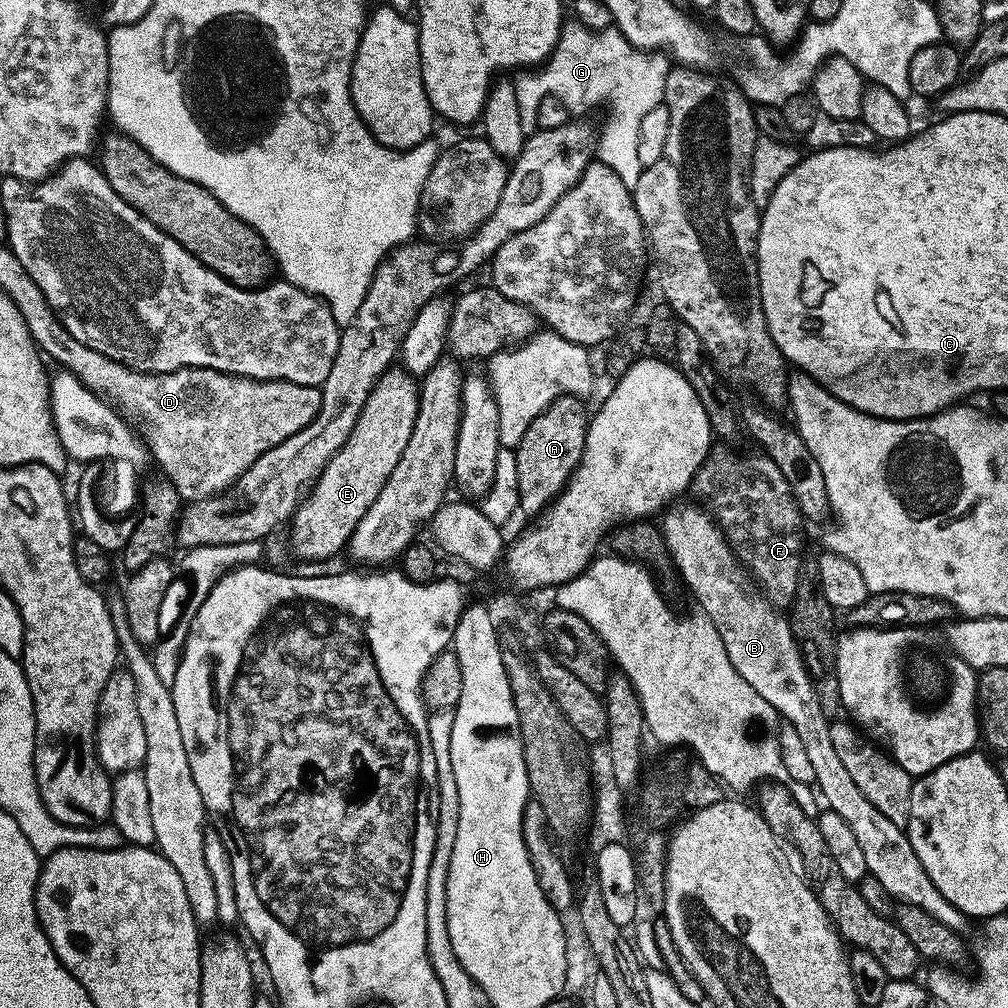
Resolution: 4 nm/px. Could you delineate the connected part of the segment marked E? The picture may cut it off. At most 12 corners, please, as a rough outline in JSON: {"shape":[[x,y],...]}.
{"shape":[[385,372],[292,517],[292,552],[336,560],[398,468],[421,385]]}

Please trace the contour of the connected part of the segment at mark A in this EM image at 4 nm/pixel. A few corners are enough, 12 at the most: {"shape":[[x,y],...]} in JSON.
{"shape":[[564,396],[515,449],[521,513],[539,517],[584,456],[590,414]]}

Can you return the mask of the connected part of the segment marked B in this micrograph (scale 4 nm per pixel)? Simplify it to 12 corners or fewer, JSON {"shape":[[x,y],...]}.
{"shape":[[703,507],[662,533],[734,670],[802,738],[868,875],[967,933],[907,831],[850,778],[789,617],[740,585]]}

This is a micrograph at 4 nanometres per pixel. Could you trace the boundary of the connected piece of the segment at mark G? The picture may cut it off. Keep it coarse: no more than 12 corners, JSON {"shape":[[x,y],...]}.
{"shape":[[565,23],[547,64],[515,81],[535,133],[554,99],[609,104],[598,160],[635,190],[642,118],[670,60],[618,31]]}

